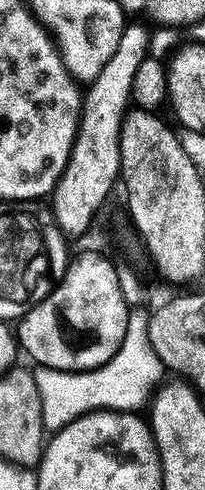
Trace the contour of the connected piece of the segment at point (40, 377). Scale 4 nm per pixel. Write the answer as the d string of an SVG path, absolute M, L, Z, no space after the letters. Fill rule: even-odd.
M132 308L128 311L128 331L126 336L122 340L122 344L118 348L118 352L112 357L109 362L102 364L98 368L93 370L55 370L49 366L36 366L34 373L36 375L36 383L38 384L38 396L42 396L42 420L44 421L45 431L55 432L60 430L66 424L70 424L74 420L78 420L84 414L91 414L93 410L123 410L125 412L136 412L141 408L139 406L147 407L149 405L150 399L153 397L154 391L161 385L162 379L160 377L166 374L164 365L160 362L160 354L158 353L157 347L154 345L154 338L148 335L148 326L150 327L150 314L149 311L144 308Z

